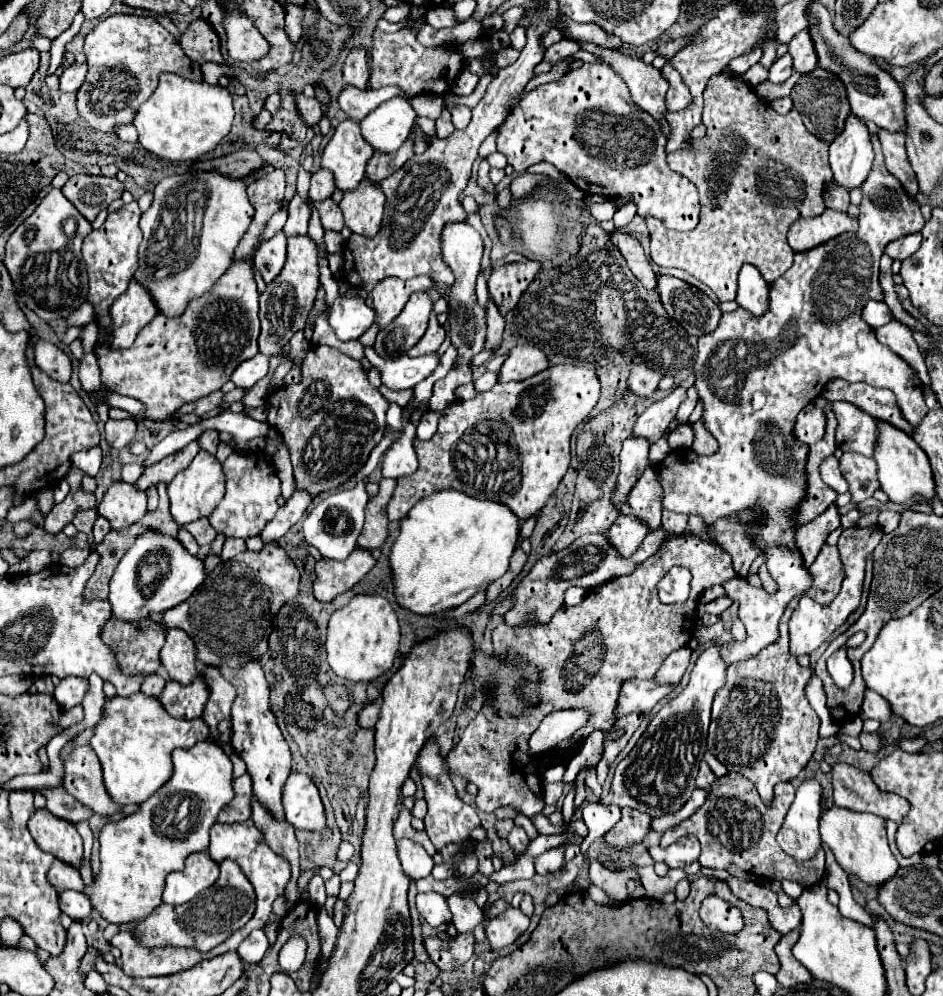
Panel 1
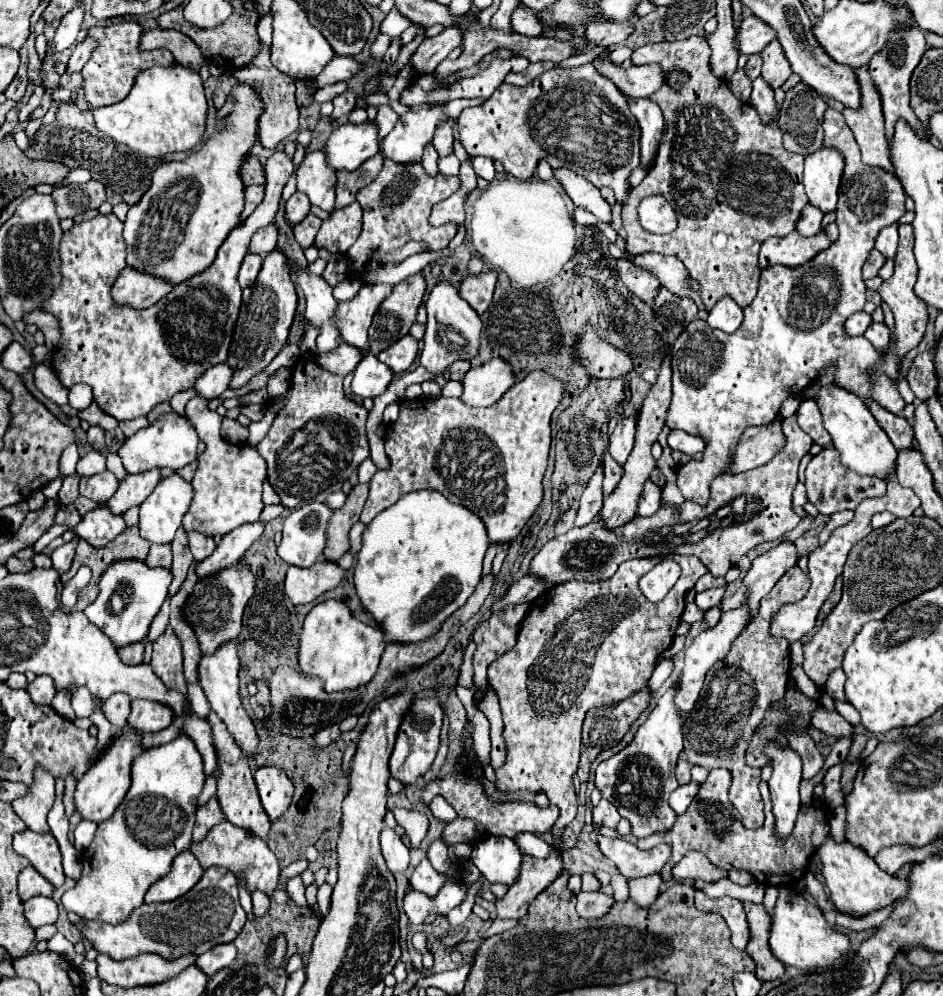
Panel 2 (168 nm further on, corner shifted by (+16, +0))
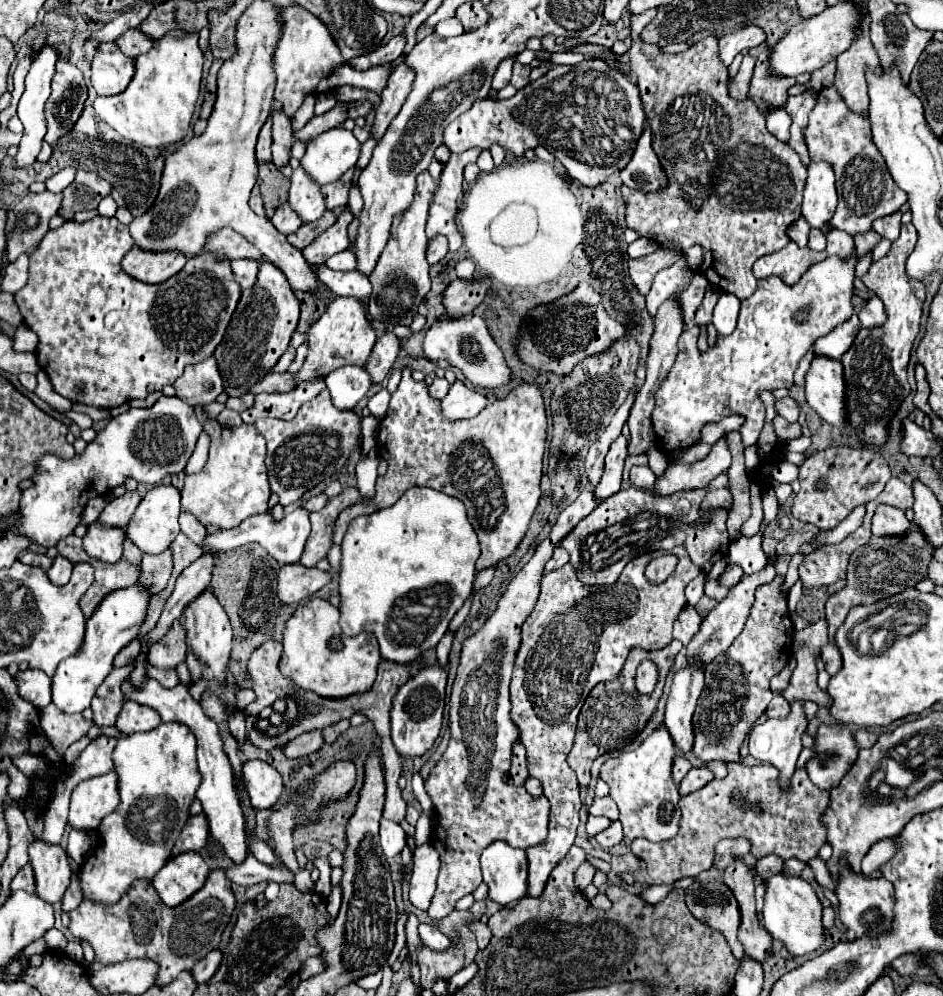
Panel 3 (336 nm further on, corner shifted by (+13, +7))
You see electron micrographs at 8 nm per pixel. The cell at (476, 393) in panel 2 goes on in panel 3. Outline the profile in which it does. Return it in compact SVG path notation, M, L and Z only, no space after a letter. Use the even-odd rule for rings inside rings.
M457 380L449 394L441 400L441 410L449 420L459 420L459 418L473 418L477 416L479 410L483 410L491 400L479 390L471 388L469 384L463 384Z

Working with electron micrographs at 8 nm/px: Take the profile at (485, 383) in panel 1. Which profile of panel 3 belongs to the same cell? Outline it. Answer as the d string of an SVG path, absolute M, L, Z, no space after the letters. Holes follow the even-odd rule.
M435 378L433 384L429 386L429 394L431 394L433 398L439 398L439 400L441 400L447 392L449 392L449 382L447 382L445 378Z

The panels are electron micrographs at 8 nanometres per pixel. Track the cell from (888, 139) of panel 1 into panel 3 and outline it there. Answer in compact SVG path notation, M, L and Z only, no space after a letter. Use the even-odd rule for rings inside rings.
M869 18L861 22L861 36L855 40L855 44L851 44L851 48L837 58L835 88L851 112L867 114L867 70L883 70L869 40Z

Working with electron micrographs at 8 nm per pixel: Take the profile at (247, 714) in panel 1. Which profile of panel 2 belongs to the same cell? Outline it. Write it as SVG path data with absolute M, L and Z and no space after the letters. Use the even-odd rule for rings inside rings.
M224 643L212 655L202 655L198 663L198 683L204 695L208 697L212 711L226 723L228 733L236 739L240 749L248 757L252 757L258 747L258 737L256 737L256 727L252 719L248 717L248 713L244 711L240 695L238 695L238 669L240 669L240 659L236 655L236 643Z

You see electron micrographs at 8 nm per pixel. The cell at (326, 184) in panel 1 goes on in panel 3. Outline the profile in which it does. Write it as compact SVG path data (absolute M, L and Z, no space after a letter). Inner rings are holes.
M287 202L281 204L281 206L275 210L271 222L273 222L275 228L277 228L279 232L283 232L285 236L297 232L299 226L303 224L303 220L299 220L299 216L295 216L295 212L291 212L291 204L287 204Z

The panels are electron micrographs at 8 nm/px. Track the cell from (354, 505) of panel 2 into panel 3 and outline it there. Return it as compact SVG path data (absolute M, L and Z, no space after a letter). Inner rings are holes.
M345 488L339 496L331 498L323 510L311 512L313 530L311 530L311 536L307 540L307 546L305 546L305 552L303 552L299 564L315 566L319 560L327 558L327 552L333 546L333 528L335 528L337 516L345 508L357 504L359 500L361 500L359 488Z

